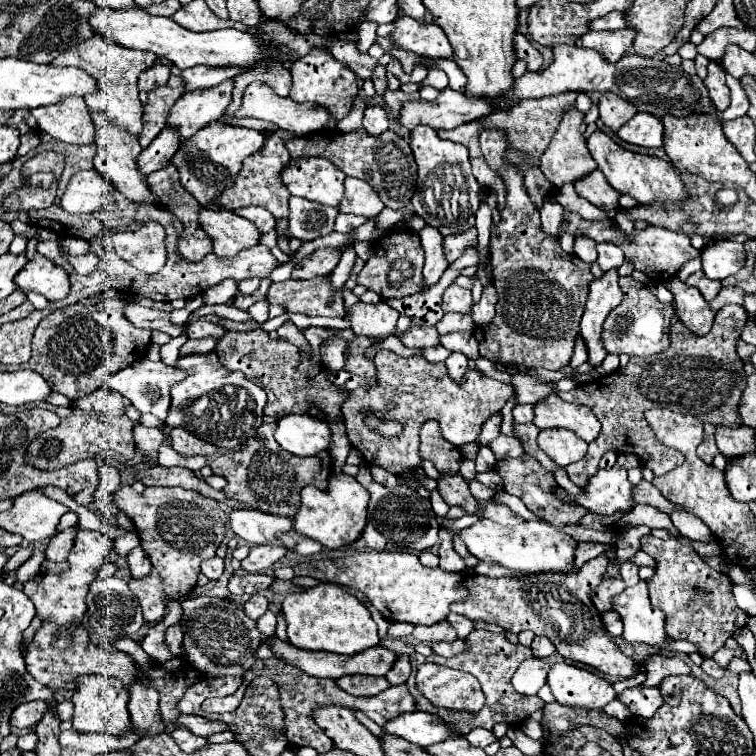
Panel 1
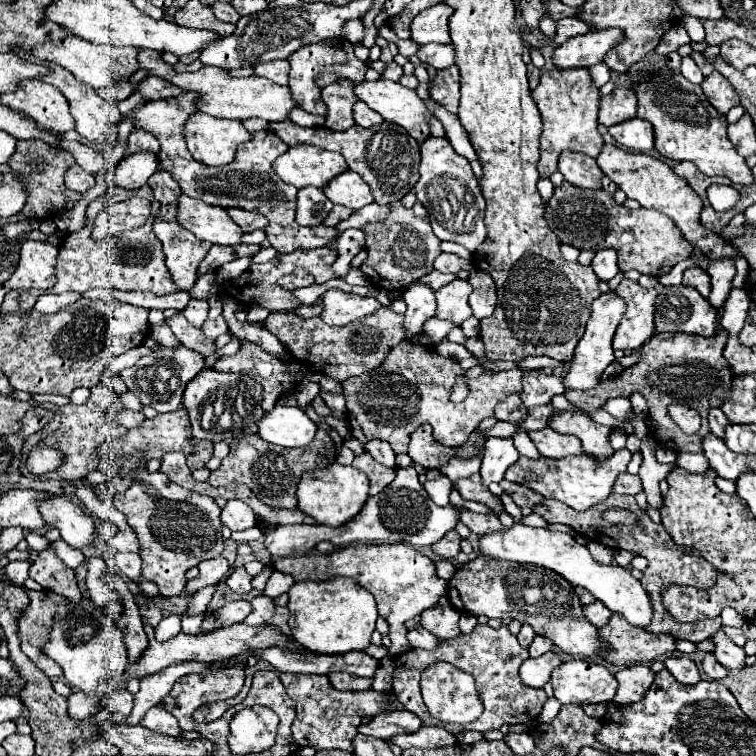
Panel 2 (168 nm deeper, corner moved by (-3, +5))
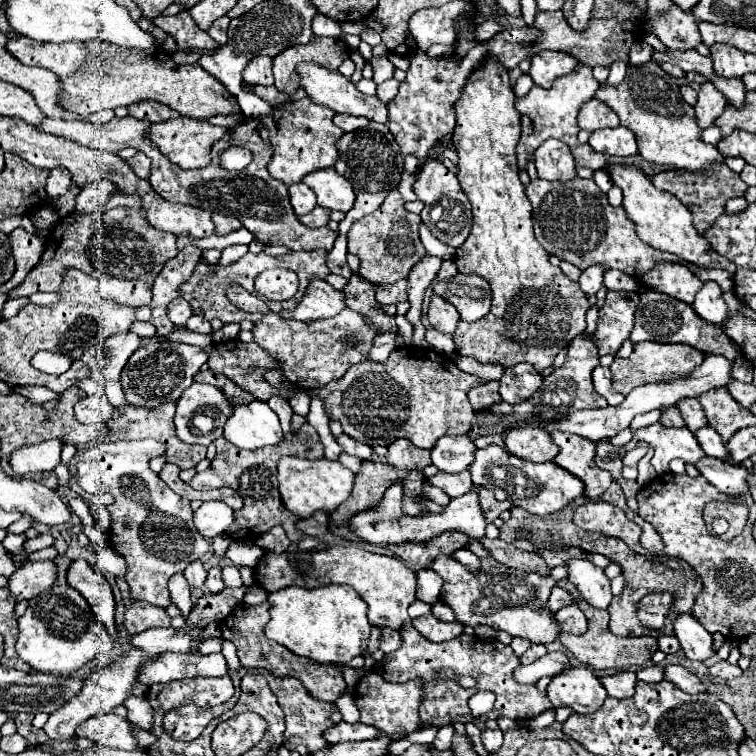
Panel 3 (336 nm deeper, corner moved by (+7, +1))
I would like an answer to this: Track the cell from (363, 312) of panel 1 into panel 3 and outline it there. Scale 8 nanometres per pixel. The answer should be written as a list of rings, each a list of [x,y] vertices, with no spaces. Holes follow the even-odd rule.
[[[312,280],[312,284],[306,290],[306,296],[302,302],[296,306],[296,310],[290,312],[280,312],[284,318],[296,318],[302,322],[314,322],[314,320],[326,320],[336,314],[340,314],[346,308],[344,292],[334,290],[330,284],[324,280]]]

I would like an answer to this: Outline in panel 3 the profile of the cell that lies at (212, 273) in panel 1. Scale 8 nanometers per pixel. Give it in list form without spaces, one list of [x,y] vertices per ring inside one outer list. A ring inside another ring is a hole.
[[[130,208],[126,220],[114,226],[106,226],[100,216],[102,212],[98,210],[94,214],[76,214],[76,218],[60,218],[46,236],[46,250],[40,262],[26,276],[22,288],[12,290],[10,296],[28,296],[28,282],[32,290],[30,294],[54,292],[62,284],[66,272],[76,268],[98,280],[102,298],[134,308],[148,306],[152,298],[152,282],[166,262],[166,242],[176,242],[176,236],[152,228],[144,216],[144,208]]]

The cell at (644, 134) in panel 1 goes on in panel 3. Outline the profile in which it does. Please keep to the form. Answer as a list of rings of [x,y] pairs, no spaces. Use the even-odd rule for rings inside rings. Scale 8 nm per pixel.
[[[616,126],[616,128],[602,128],[596,130],[588,144],[602,154],[612,154],[612,156],[634,156],[638,152],[636,136],[630,128],[626,126]]]

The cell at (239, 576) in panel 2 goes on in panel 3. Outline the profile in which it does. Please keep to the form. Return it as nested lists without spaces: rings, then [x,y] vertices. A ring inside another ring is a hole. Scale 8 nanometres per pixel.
[[[212,566],[210,572],[208,572],[208,578],[204,582],[204,586],[210,590],[210,592],[222,592],[226,588],[224,580],[222,580],[222,568],[220,566]]]

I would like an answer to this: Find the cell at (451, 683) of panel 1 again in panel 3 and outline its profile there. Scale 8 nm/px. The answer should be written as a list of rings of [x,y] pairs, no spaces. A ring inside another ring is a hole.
[[[376,672],[364,676],[360,684],[356,686],[354,694],[356,706],[360,710],[360,720],[366,724],[372,724],[380,730],[388,730],[388,734],[406,734],[420,728],[418,722],[418,710],[424,702],[424,682],[420,678],[410,680],[406,684],[390,684]]]

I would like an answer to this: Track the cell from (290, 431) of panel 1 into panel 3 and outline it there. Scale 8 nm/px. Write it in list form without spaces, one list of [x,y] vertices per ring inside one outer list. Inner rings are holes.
[[[254,400],[252,404],[234,406],[234,414],[224,426],[224,438],[238,448],[256,450],[280,444],[284,432],[276,412],[266,402]]]

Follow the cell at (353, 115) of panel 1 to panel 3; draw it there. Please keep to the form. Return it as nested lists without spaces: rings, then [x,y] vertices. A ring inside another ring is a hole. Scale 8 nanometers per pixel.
[[[302,98],[280,104],[278,108],[274,108],[272,118],[268,116],[262,120],[270,130],[270,142],[274,146],[274,156],[268,164],[268,172],[272,174],[272,178],[290,186],[300,182],[310,172],[332,168],[336,164],[338,160],[336,140],[344,132],[332,122],[332,116],[334,116],[332,108],[316,104],[310,98]]]

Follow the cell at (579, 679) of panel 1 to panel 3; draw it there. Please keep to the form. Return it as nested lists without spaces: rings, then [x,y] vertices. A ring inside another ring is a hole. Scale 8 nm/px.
[[[570,666],[554,676],[546,688],[546,694],[552,708],[570,706],[578,714],[596,712],[608,696],[598,676],[586,666]]]

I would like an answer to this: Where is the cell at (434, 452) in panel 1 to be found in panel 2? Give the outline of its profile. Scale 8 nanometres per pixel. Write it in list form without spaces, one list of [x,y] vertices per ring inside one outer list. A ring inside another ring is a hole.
[[[422,424],[412,436],[410,436],[410,444],[408,444],[408,456],[412,458],[414,464],[422,466],[424,470],[432,470],[438,468],[442,464],[446,464],[448,460],[454,458],[454,450],[448,446],[438,444],[432,438],[432,428],[430,424]]]

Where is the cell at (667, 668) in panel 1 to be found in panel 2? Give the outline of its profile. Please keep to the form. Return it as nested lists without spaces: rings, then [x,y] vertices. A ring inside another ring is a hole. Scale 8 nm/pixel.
[[[688,656],[682,658],[668,658],[664,660],[664,666],[668,668],[668,672],[682,684],[696,684],[700,682],[700,672],[694,660],[690,660]]]

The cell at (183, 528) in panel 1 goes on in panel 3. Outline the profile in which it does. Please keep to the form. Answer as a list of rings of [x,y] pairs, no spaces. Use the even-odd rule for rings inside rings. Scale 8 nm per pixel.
[[[132,440],[132,442],[94,442],[90,444],[78,462],[78,484],[86,492],[102,492],[112,494],[114,504],[108,506],[112,516],[112,528],[110,528],[110,540],[108,544],[126,558],[128,572],[126,582],[130,586],[132,598],[146,600],[154,606],[168,606],[170,604],[170,592],[168,592],[168,580],[176,572],[184,572],[184,568],[196,560],[202,560],[202,556],[210,550],[210,544],[194,526],[194,510],[190,508],[190,500],[178,496],[172,492],[166,482],[160,480],[156,472],[150,470],[148,462],[152,456],[162,456],[164,446],[156,440]]]

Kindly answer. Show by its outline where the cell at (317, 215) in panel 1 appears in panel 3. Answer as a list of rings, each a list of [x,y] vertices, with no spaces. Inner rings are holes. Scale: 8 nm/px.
[[[292,184],[288,188],[290,192],[290,202],[296,212],[296,216],[302,216],[306,212],[312,212],[316,208],[316,194],[306,186],[306,184]]]

